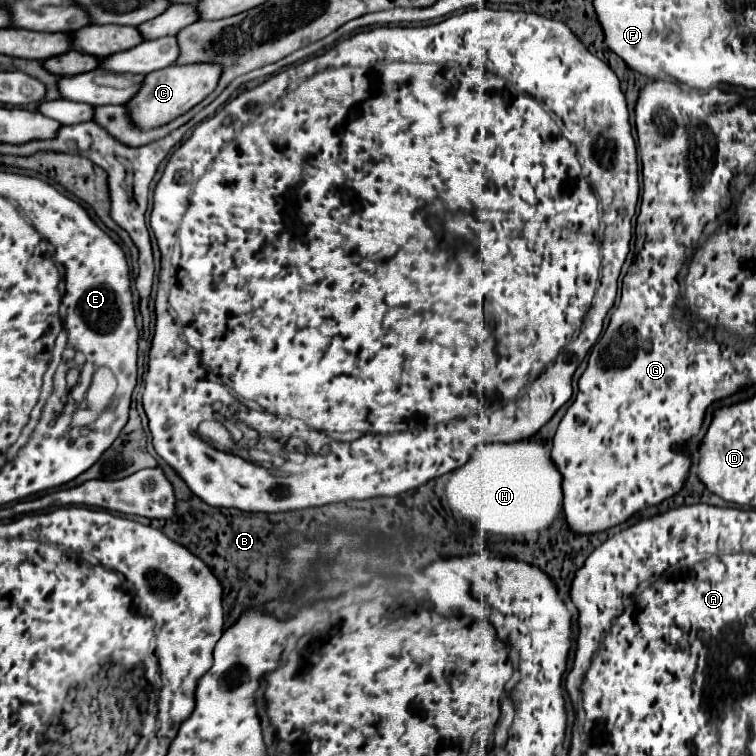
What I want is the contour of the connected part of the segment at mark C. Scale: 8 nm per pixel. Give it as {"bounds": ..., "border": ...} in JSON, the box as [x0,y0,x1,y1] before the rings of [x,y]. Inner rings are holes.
{"bounds":[127,64,221,130],"border":[[[173,64],[171,68],[163,68],[147,74],[139,94],[127,104],[133,122],[141,130],[149,130],[161,126],[179,114],[191,110],[203,98],[207,98],[221,78],[221,64]]]}

